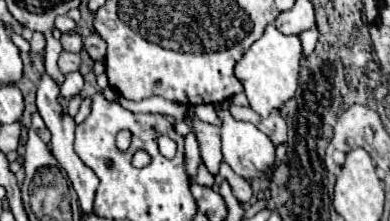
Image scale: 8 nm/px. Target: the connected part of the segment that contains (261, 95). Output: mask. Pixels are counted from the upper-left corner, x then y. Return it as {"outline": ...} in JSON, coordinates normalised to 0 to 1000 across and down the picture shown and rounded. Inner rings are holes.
{"outline":[[[687,109],[677,163],[631,226],[631,244],[600,308],[605,353],[626,389],[641,489],[656,516],[687,525],[692,507],[713,498],[728,462],[738,462],[754,434],[754,416],[764,398],[764,335],[769,335],[774,271],[779,271],[779,253],[774,253],[769,163],[723,154],[703,109]]]}

